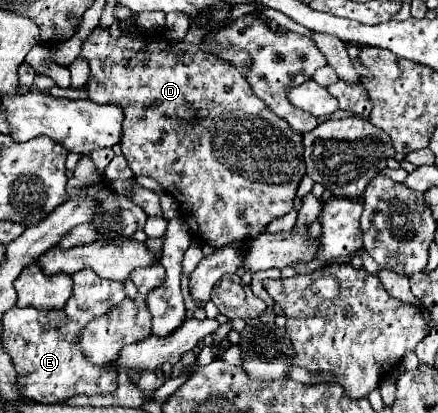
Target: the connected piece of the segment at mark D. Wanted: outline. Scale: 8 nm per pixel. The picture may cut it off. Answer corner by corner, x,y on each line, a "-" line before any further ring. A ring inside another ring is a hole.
95,29
93,35
83,43
81,55
89,61
91,67
91,77
89,83
85,85
89,91
89,99
95,103
117,103
125,109
125,121
123,121
123,139
121,139
121,149
123,149
123,157
127,159
129,167
133,169
135,175
145,175
155,179
169,195
173,195
179,201
179,209
183,219
189,223
191,233
195,235
195,239
199,239
201,243
209,243
215,249
233,243
241,237
253,237
253,235
261,235
265,231
265,227
277,219
283,217
285,213
289,213
293,209
293,199
297,193
297,187
305,175
305,163
303,163
303,135
293,131
289,127
289,123
285,123
281,117
277,117
273,111
267,109
267,105
253,93
253,89
249,87
247,79
225,59
213,57
209,53
203,53
197,45
189,47
185,55
177,57
177,53
171,51
171,43
163,37
157,35
157,39
149,39
145,35
135,35
135,37
125,37
121,35
119,39
115,39
107,29

